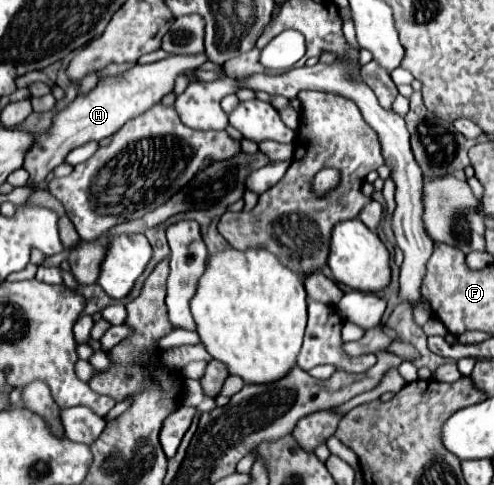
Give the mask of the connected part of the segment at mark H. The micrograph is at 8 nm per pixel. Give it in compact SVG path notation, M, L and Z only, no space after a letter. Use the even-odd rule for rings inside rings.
M171 55L169 59L151 63L151 65L133 65L125 73L117 77L107 77L97 83L97 87L85 95L85 97L75 97L73 103L67 105L55 119L53 127L45 131L37 139L37 143L29 149L25 157L23 169L29 171L29 181L27 187L35 189L55 167L65 163L65 155L73 151L79 145L85 145L89 141L101 141L113 133L117 133L125 121L145 113L149 107L161 101L163 95L171 93L173 81L187 69L197 69L203 61L207 61L207 55L195 55L195 57L185 57L185 55Z

